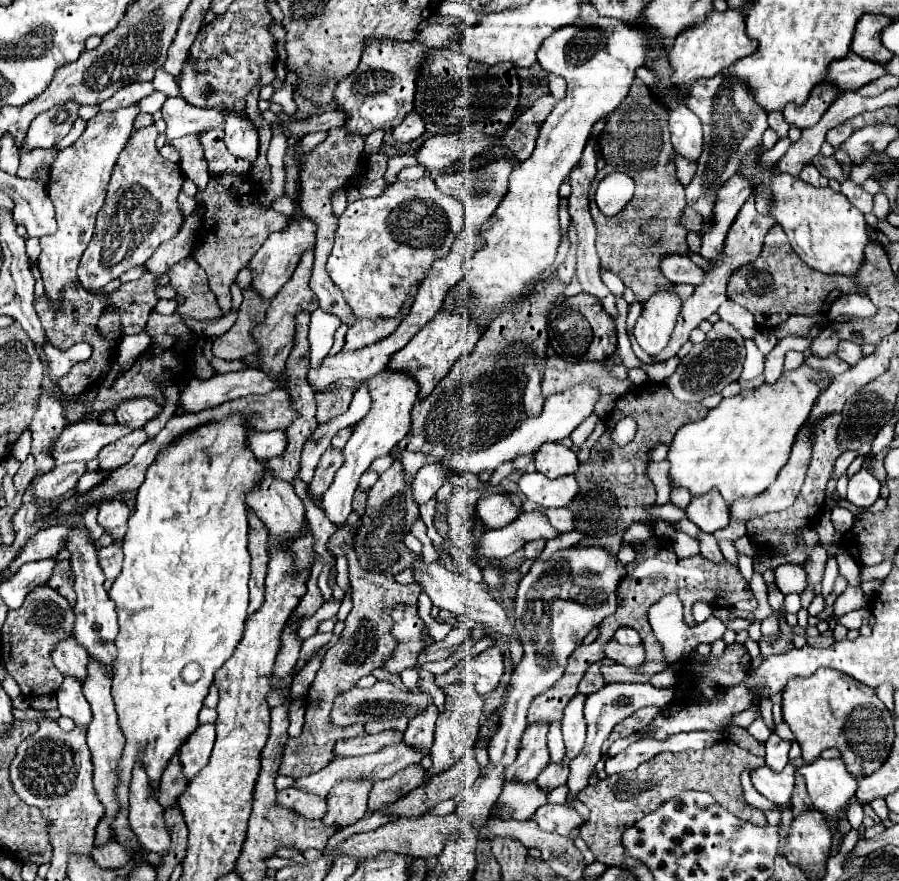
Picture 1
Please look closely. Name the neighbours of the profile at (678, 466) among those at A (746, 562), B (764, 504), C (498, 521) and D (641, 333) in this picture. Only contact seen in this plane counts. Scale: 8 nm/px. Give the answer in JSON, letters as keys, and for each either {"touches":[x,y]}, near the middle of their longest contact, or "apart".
{"A":"apart","B":{"touches":[776,475]},"C":"apart","D":"apart"}

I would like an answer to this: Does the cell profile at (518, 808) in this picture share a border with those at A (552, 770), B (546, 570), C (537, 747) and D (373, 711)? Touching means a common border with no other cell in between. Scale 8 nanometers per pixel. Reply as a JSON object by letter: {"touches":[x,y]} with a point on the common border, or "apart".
{"A":{"touches":[540,787]},"B":{"touches":[497,798]},"C":{"touches":[520,781]},"D":"apart"}

